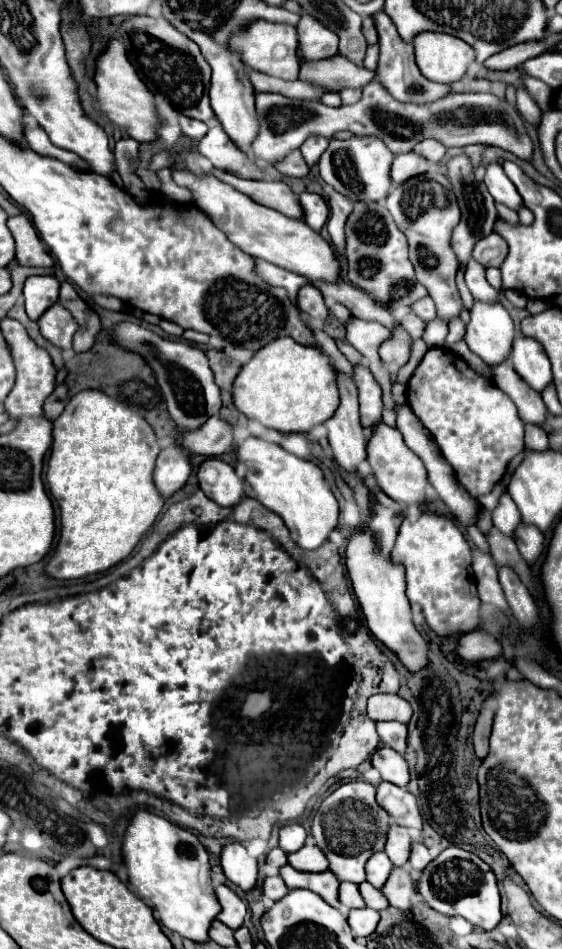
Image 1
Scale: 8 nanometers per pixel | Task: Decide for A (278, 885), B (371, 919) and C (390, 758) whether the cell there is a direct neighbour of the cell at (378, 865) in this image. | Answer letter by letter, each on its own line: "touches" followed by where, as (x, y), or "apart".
A: apart
B: apart
C: apart

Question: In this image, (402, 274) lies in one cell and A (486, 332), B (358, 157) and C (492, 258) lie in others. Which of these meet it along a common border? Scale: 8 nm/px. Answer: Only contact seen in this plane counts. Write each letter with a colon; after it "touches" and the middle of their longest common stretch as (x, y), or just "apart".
A: apart
B: touches (368, 202)
C: apart

